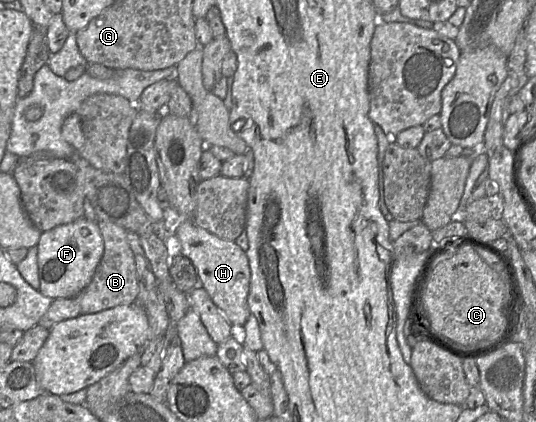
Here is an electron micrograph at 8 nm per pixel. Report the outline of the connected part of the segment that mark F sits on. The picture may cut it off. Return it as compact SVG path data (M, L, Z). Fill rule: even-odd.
M85 217L41 233L37 244L39 291L52 299L75 297L91 281L104 252L97 221Z

